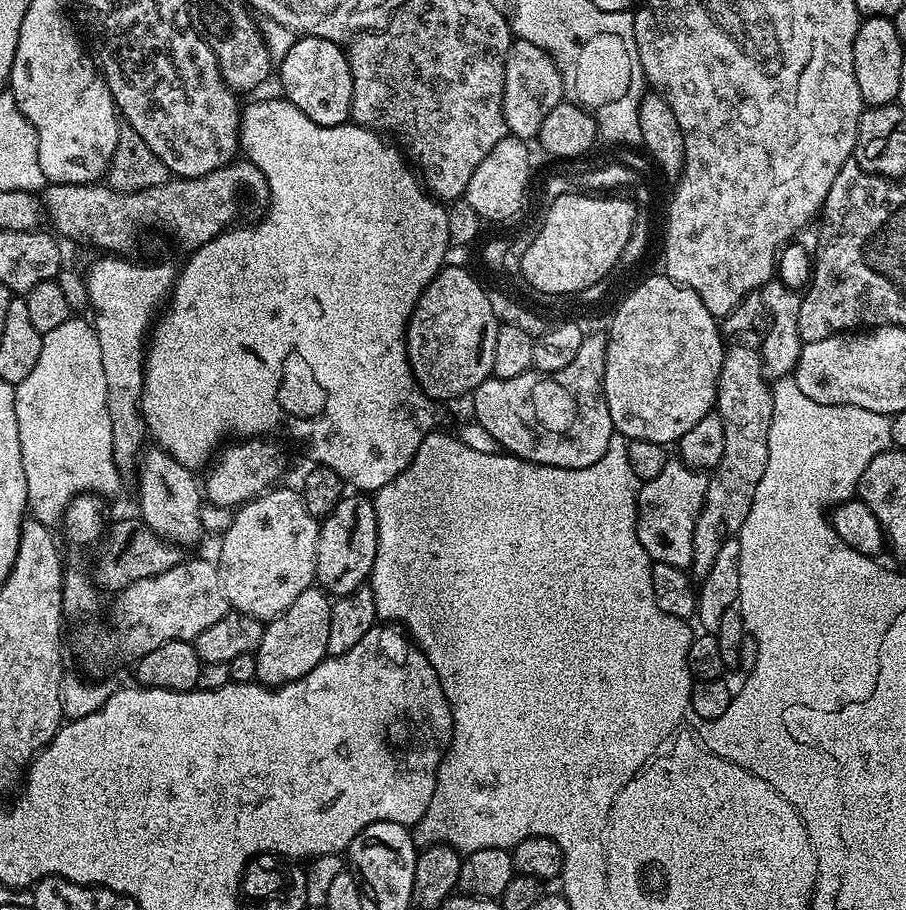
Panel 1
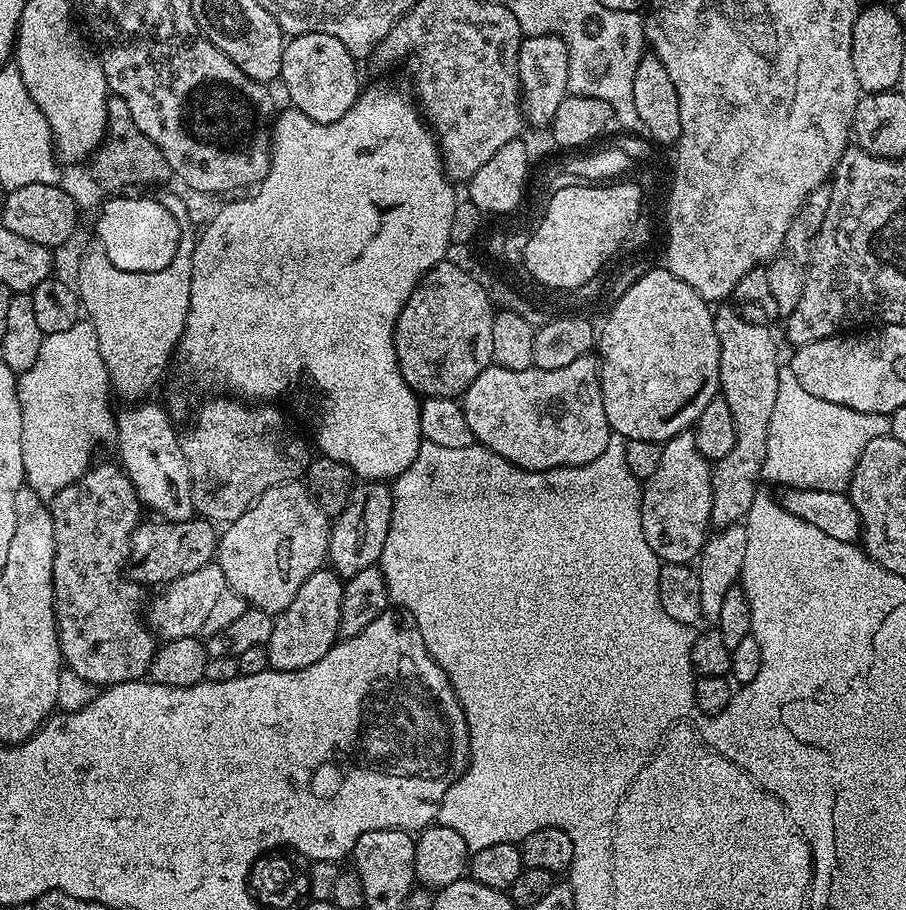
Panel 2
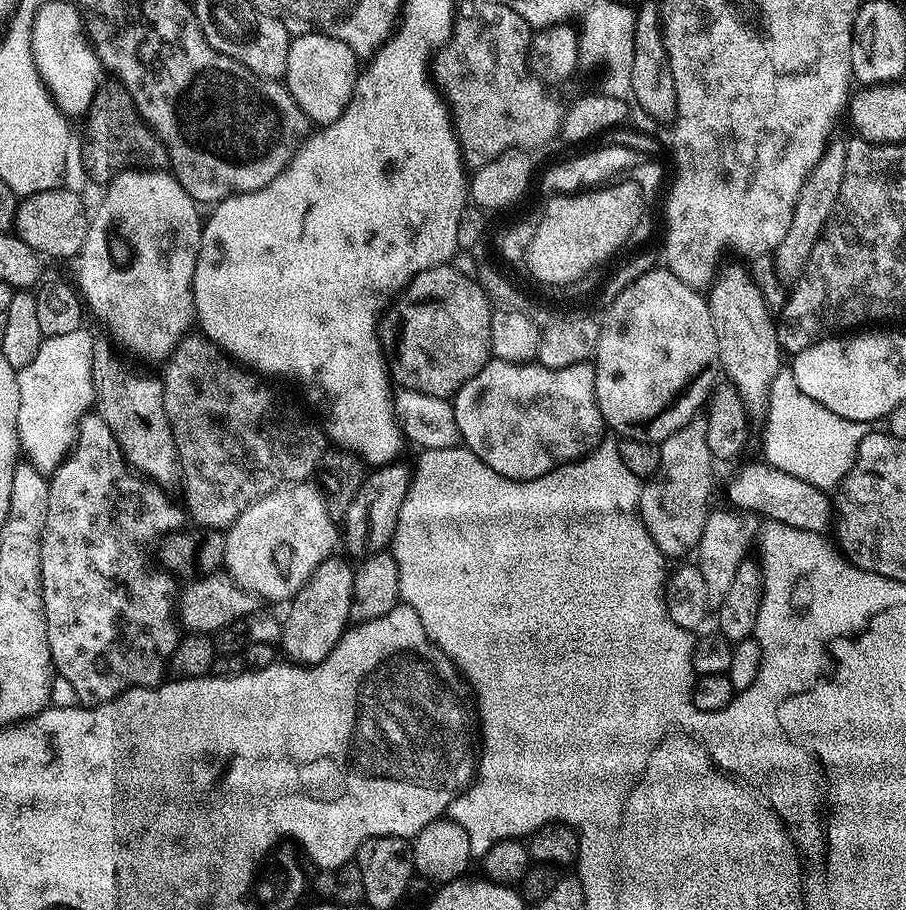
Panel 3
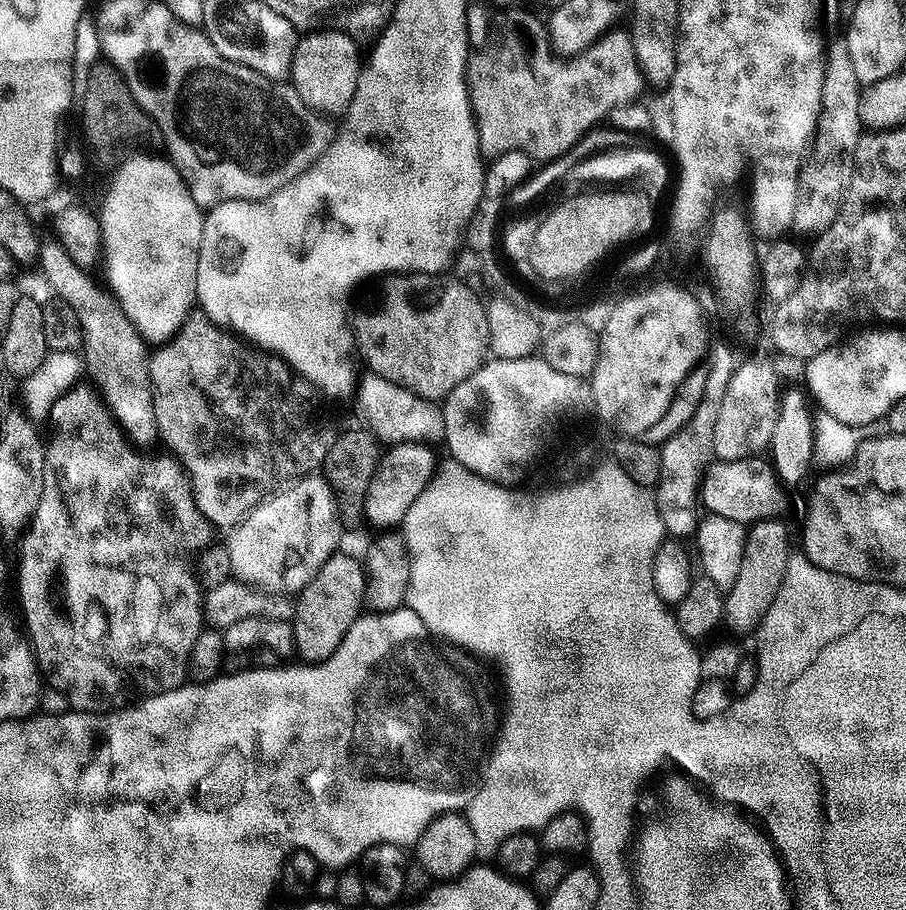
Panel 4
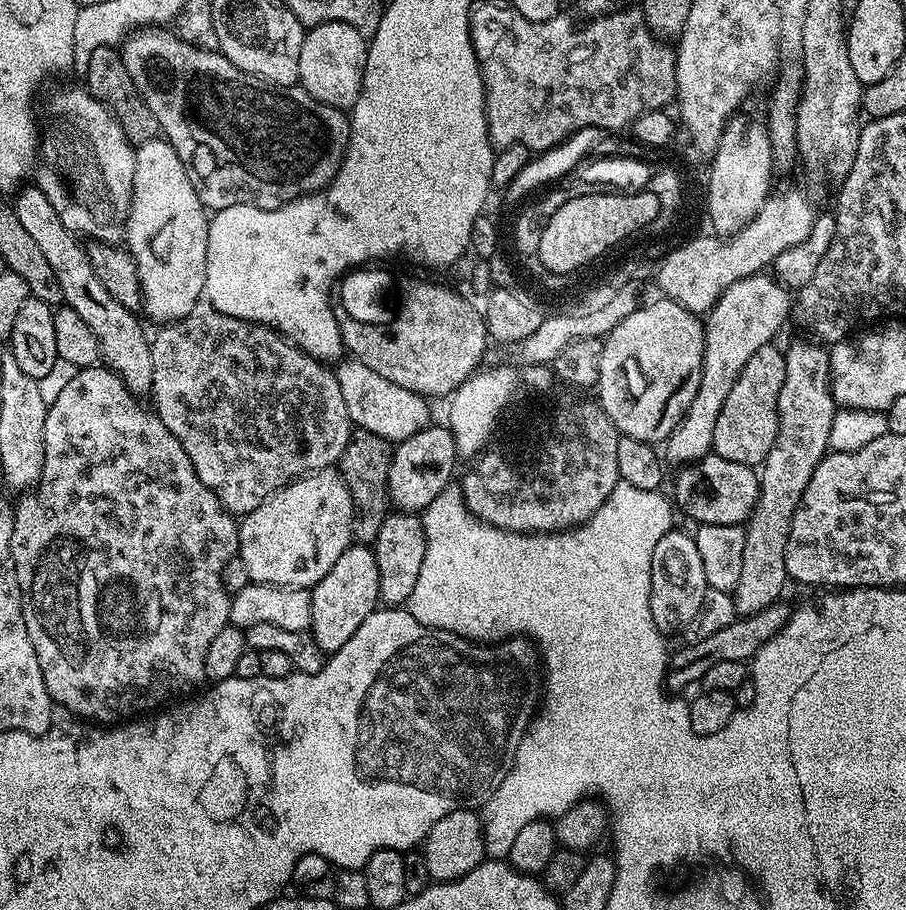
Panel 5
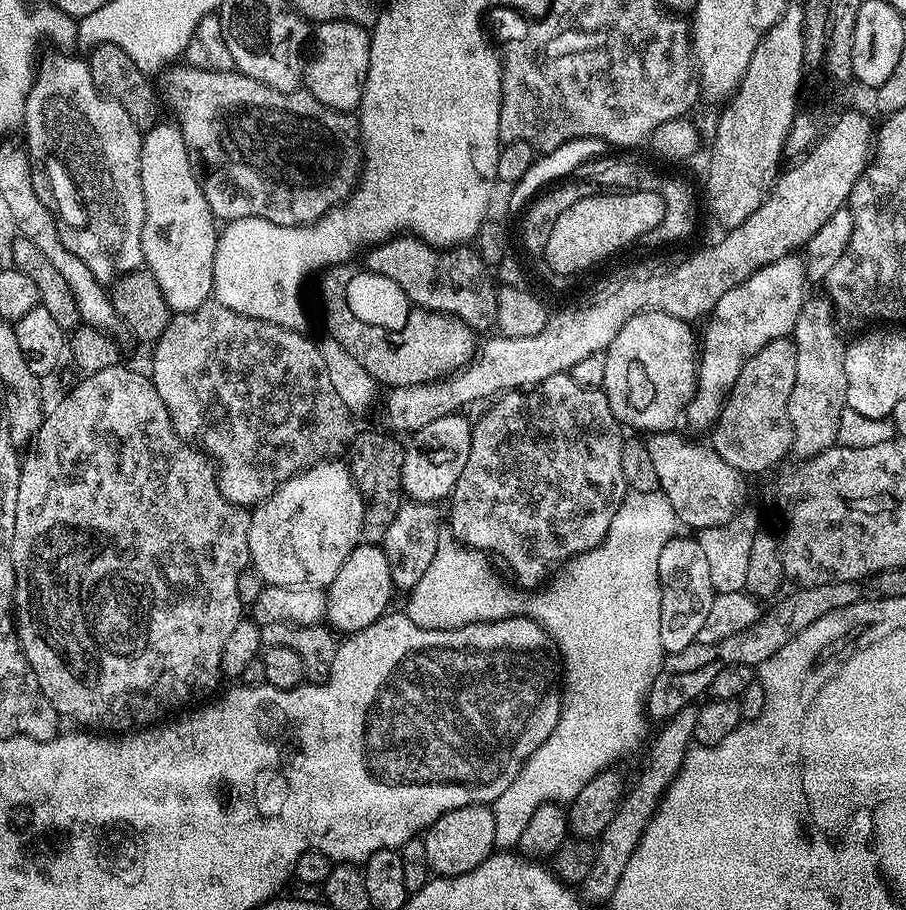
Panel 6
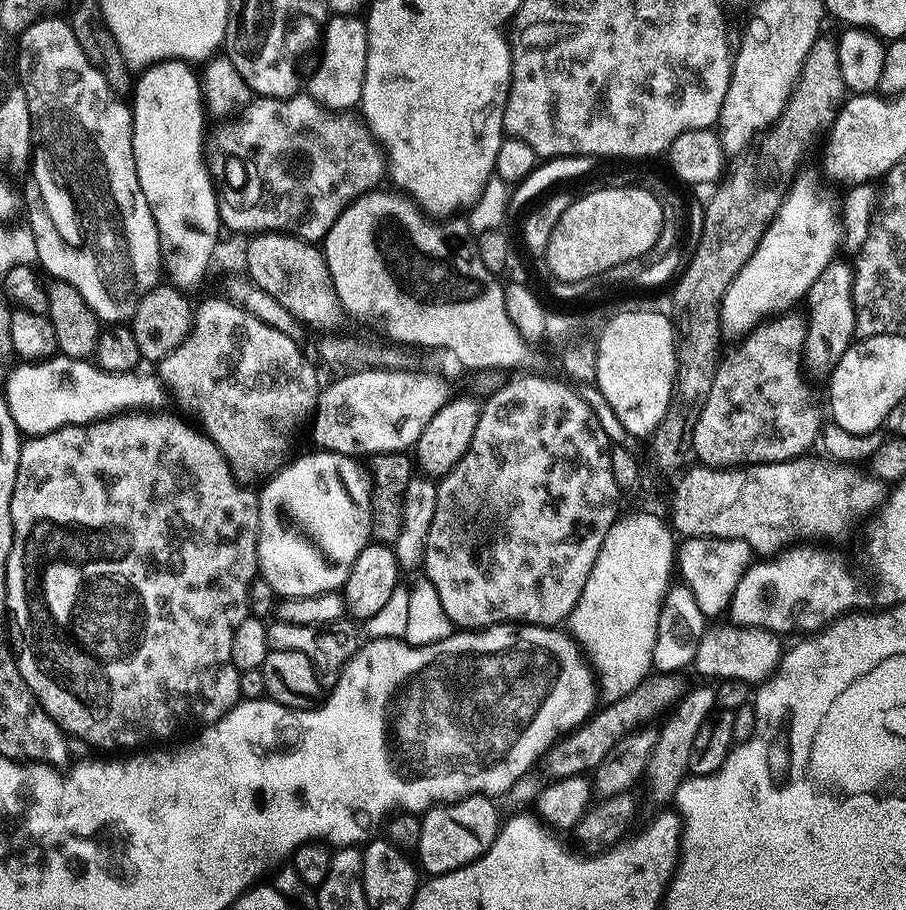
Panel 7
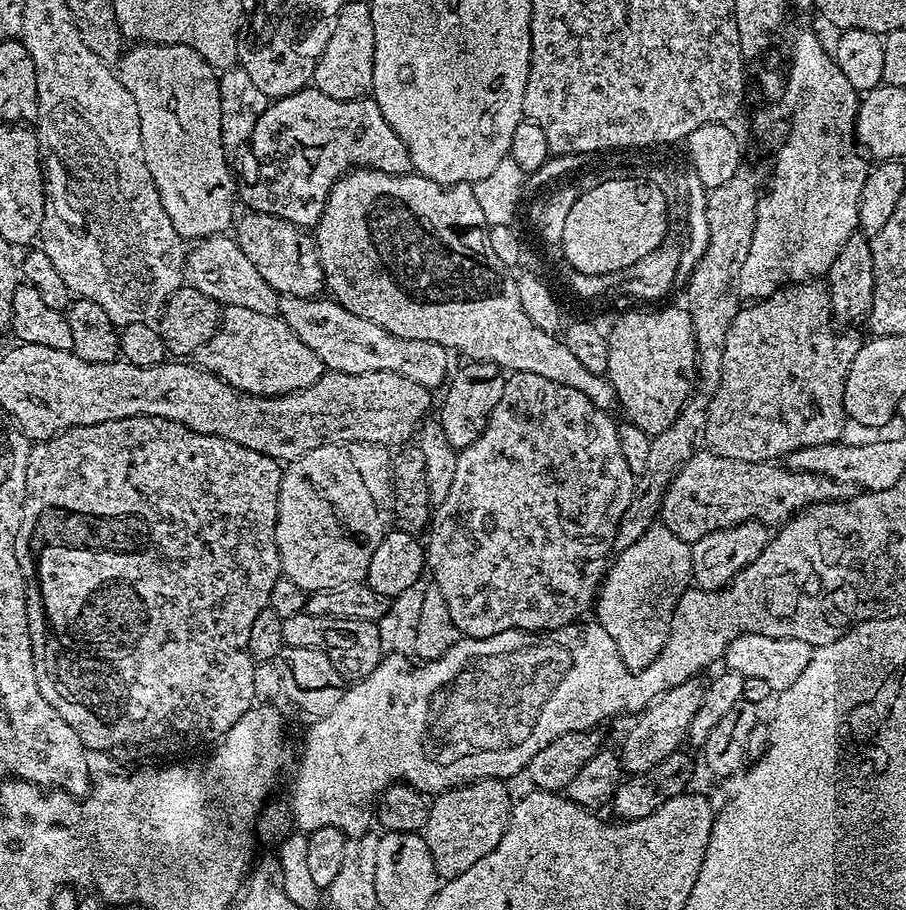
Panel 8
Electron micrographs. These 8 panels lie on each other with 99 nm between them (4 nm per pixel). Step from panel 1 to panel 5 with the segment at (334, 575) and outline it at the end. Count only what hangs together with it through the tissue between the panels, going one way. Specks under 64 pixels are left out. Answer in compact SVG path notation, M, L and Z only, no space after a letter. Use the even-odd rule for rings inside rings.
M429 426L418 434L399 441L393 447L390 474L388 475L388 499L393 509L409 514L423 513L425 508L453 483L458 453L456 442L447 427Z

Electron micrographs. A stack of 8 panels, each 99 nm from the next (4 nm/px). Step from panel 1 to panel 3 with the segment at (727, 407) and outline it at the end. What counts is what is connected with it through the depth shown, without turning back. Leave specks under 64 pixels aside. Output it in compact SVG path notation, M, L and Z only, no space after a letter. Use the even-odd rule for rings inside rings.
M728 264L715 273L714 279L707 289L706 299L710 310L710 322L714 322L714 334L718 342L718 368L725 372L727 383L738 390L742 402L748 407L753 417L763 417L768 411L768 395L774 378L782 371L780 356L782 349L776 337L776 320L762 298L762 290L752 281L752 273L740 264Z

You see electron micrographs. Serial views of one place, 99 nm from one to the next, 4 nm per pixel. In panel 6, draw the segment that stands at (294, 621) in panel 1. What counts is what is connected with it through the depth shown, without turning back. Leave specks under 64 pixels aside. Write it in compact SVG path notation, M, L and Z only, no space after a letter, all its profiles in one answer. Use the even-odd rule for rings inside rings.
M358 543L346 562L334 574L334 582L327 586L326 620L337 633L351 634L370 626L389 611L394 589L390 578L390 564L379 544Z

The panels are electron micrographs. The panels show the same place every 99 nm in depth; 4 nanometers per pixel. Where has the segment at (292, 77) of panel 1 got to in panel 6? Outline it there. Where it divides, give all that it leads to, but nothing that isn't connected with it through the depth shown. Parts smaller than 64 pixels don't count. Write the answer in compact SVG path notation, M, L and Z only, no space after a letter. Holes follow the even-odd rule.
M326 20L315 29L316 53L312 56L312 61L307 61L302 72L302 84L307 92L318 102L322 102L326 107L333 108L339 112L351 113L359 109L360 99L366 86L366 74L370 70L370 42L372 37L369 29L363 24L355 24L349 20Z

